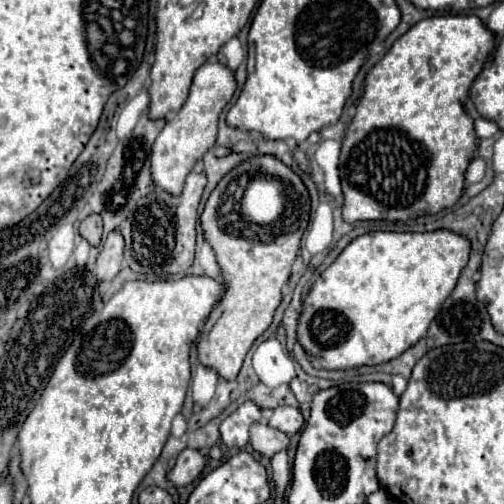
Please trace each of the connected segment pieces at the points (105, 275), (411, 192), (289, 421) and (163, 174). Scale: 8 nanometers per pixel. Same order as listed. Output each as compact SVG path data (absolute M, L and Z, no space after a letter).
M118 229L110 231L108 239L102 245L102 251L96 261L96 277L98 281L110 281L118 275L124 263L124 237Z
M438 15L438 17L426 17L422 21L418 21L418 25L410 27L392 47L390 51L384 55L384 59L380 63L376 63L370 73L366 75L366 87L364 87L364 95L360 105L356 107L356 115L350 123L348 135L342 143L342 153L340 153L340 179L342 179L342 191L344 191L344 205L342 205L342 217L348 223L354 221L366 221L366 219L390 219L390 221L406 221L412 217L420 217L420 215L434 215L446 207L452 207L458 203L458 199L464 193L464 185L466 185L466 169L472 161L472 155L476 151L476 131L474 131L474 119L472 115L464 109L464 103L468 99L468 89L472 85L472 81L478 77L478 73L482 71L488 55L492 53L496 43L494 33L490 33L490 29L486 29L486 23L476 17L476 15Z
M276 407L270 421L268 421L270 427L274 429L280 429L288 435L294 435L302 429L304 425L304 417L300 413L300 409L294 409L294 407Z
M206 61L194 75L192 87L190 87L190 95L186 99L186 103L182 105L182 109L172 117L172 121L166 121L164 129L160 131L160 135L156 137L156 143L152 147L152 179L156 183L156 187L168 191L170 195L180 195L182 187L184 187L184 179L186 175L194 169L196 161L204 157L204 153L214 145L216 135L218 135L218 115L222 113L222 109L228 105L228 101L232 99L236 91L236 75L230 67L218 63L218 61Z

